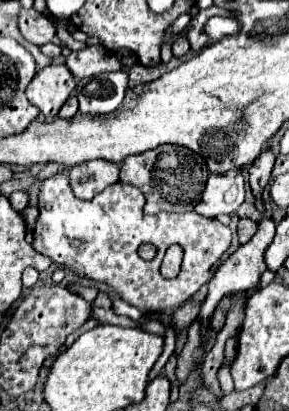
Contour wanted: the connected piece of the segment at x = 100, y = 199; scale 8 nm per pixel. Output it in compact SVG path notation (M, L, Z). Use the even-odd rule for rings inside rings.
M55 174L41 182L33 248L83 278L109 284L125 302L141 308L143 312L179 306L211 280L215 264L231 244L231 230L219 220L197 212L159 212L149 216L143 212L143 204L145 196L135 186L119 182L111 184L91 200L79 200L69 188L67 174ZM141 244L153 244L157 248L157 256L149 262L141 260L137 254ZM171 244L179 244L185 250L185 256L179 276L165 280L159 274L159 266Z

